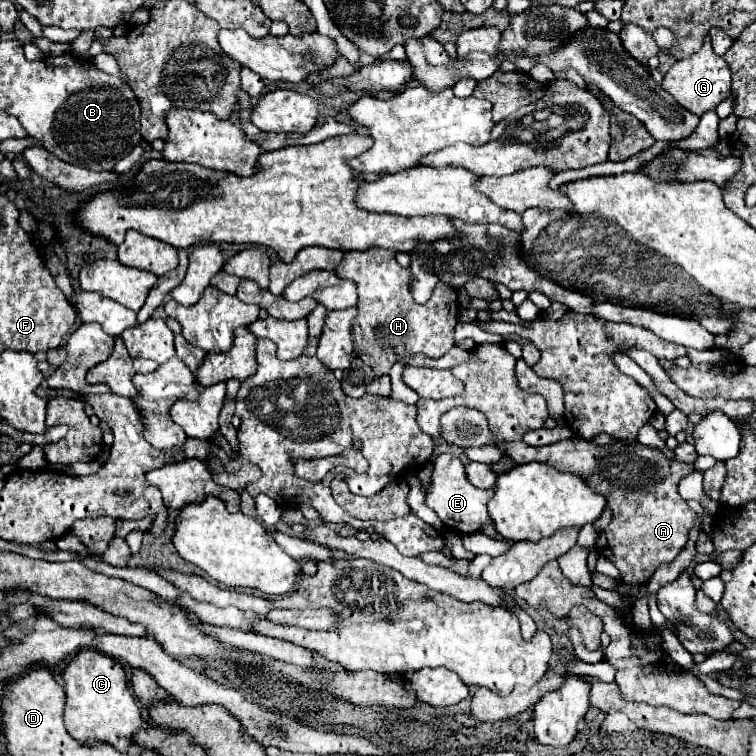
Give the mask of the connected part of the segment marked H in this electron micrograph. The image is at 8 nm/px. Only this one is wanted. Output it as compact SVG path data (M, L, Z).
M384 248L346 252L336 274L356 282L358 314L352 322L354 352L374 370L374 378L388 374L392 364L398 362L398 356L424 354L428 358L440 358L454 346L454 326L458 322L456 288L436 284L432 298L426 304L416 304L408 290L410 270L394 260L392 250Z

